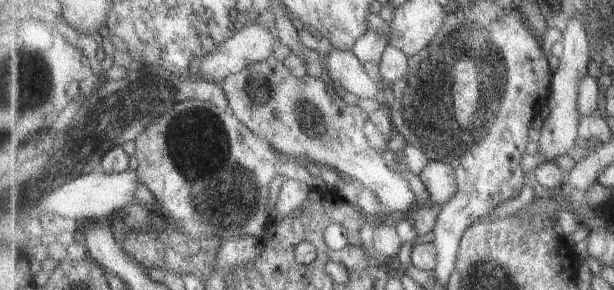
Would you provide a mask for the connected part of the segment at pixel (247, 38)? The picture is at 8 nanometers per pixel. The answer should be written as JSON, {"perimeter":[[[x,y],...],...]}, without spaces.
{"perimeter":[[[249,22],[201,61],[200,76],[221,84],[226,77],[272,56],[277,45],[274,32]]]}

